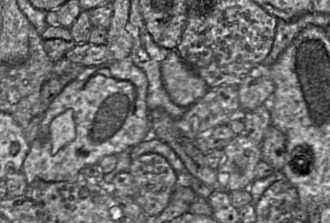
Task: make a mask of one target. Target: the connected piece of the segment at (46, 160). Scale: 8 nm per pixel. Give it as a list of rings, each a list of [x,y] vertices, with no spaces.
[[[129,57],[103,66],[84,67],[76,79],[67,84],[45,111],[38,135],[30,145],[21,172],[28,185],[37,180],[70,181],[80,177],[83,168],[98,164],[107,155],[118,155],[151,135],[147,108],[148,80]]]

